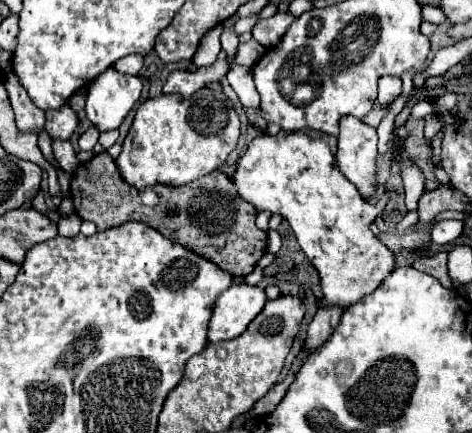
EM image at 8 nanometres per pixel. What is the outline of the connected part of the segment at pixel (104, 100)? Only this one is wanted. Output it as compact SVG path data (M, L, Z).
M107 68L107 72L101 72L87 88L87 118L103 132L119 128L139 100L143 84L137 76Z

